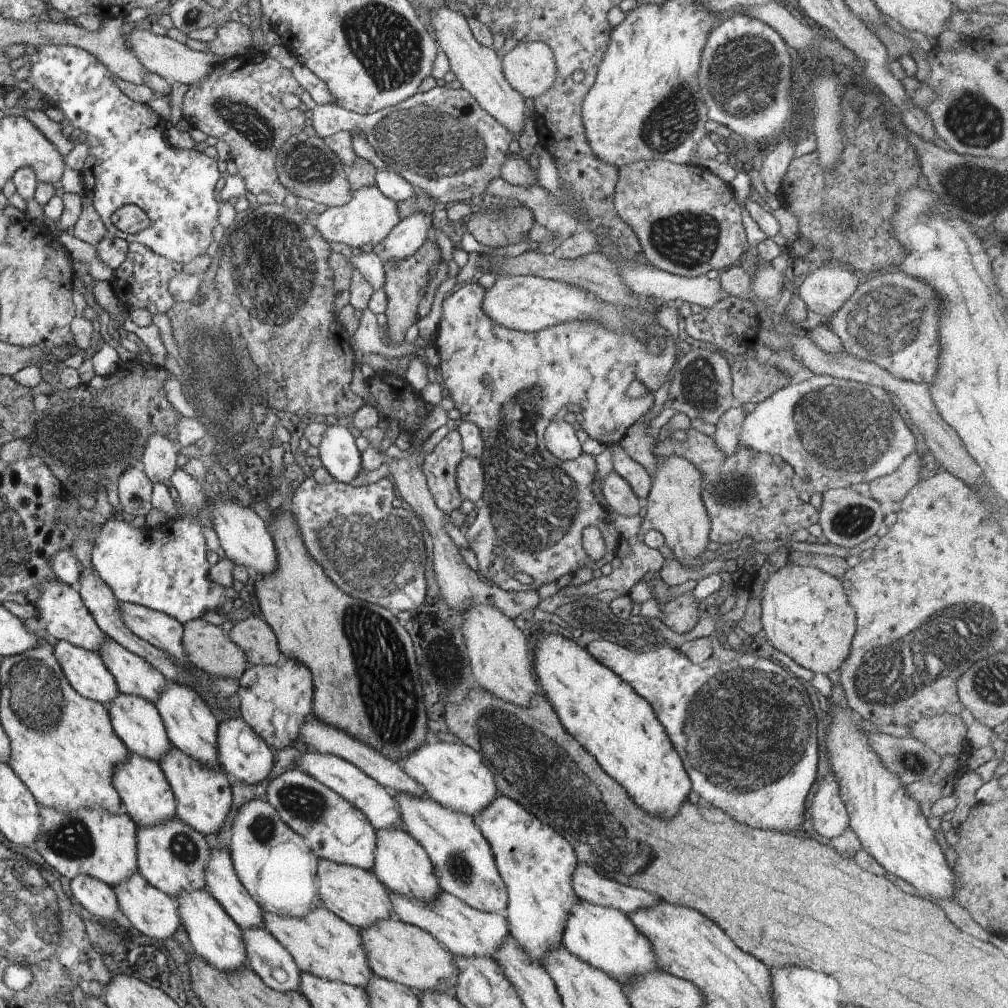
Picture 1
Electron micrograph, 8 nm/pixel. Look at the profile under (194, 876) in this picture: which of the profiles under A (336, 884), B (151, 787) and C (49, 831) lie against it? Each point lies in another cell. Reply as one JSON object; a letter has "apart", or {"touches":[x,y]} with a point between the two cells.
{"A":"apart","B":{"touches":[157,822]},"C":{"touches":[137,848]}}

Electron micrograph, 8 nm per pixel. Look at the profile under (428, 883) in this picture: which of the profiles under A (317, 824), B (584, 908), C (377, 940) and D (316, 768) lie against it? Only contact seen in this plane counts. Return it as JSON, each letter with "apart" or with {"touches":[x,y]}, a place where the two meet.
{"A":{"touches":[374,849]},"B":"apart","C":"apart","D":{"touches":[390,828]}}

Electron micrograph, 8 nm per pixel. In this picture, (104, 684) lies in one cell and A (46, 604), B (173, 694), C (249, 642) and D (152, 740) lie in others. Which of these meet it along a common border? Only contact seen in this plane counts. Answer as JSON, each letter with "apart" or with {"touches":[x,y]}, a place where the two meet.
{"A":{"touches":[76,645]},"B":"apart","C":"apart","D":{"touches":[113,698]}}

